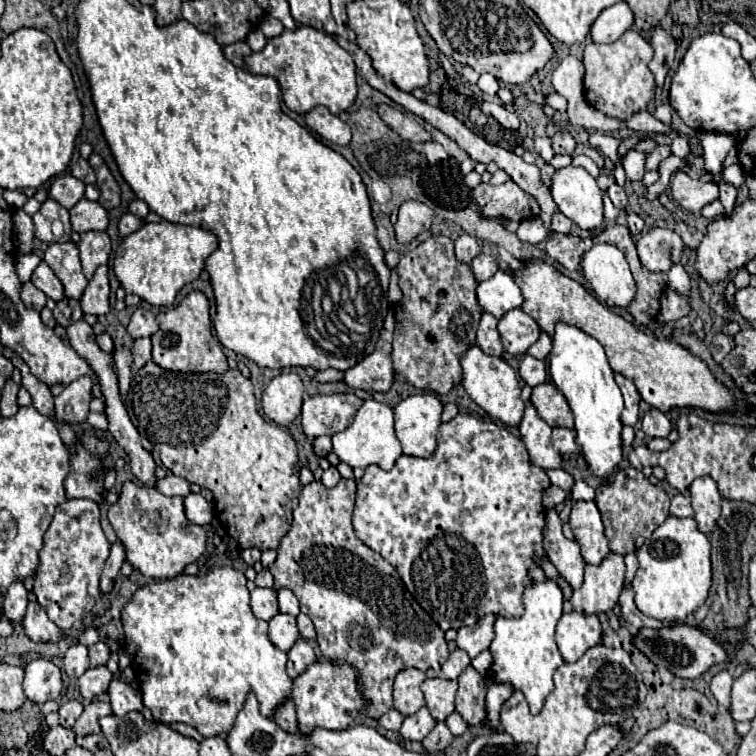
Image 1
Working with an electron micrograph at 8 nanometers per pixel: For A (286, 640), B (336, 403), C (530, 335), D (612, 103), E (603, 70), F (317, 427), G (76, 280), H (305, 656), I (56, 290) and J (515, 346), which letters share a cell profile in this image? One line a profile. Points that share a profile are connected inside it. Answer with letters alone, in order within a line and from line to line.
A
B F
C J
D E
G
H
I

